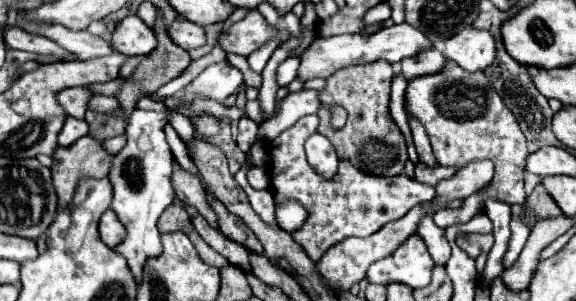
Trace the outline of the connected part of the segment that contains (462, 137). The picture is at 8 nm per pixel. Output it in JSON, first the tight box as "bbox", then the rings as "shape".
{"bbox":[405,63,529,229],"shape":[[[451,63],[443,75],[413,79],[407,85],[405,109],[427,129],[433,153],[441,165],[461,169],[473,159],[491,159],[495,163],[495,177],[485,187],[485,191],[477,191],[475,195],[467,197],[459,211],[437,211],[433,215],[439,227],[447,229],[457,223],[467,223],[475,215],[477,207],[487,199],[505,201],[509,205],[525,203],[527,195],[523,189],[523,173],[525,159],[529,155],[527,141],[523,131],[519,131],[519,123],[515,123],[515,115],[503,107],[499,95],[495,95],[483,71],[467,73]]]}

